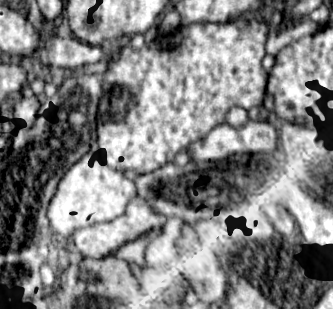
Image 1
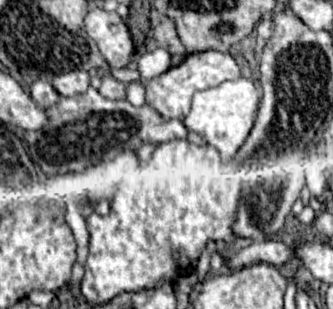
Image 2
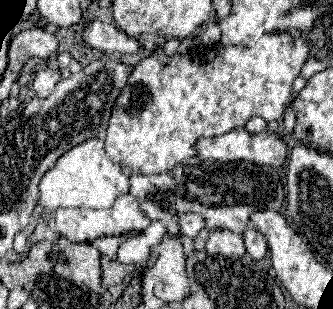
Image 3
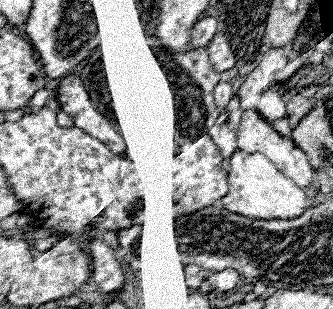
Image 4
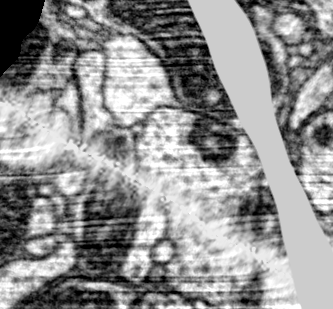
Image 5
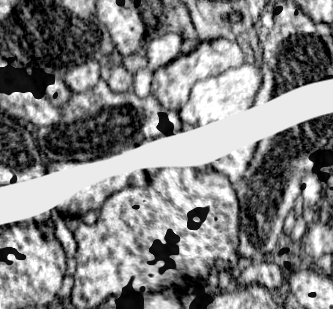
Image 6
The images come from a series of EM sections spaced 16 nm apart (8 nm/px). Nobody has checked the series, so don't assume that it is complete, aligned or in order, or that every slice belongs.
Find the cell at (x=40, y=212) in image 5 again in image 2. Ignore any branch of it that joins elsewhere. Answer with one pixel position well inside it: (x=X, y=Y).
(x=71, y=85)

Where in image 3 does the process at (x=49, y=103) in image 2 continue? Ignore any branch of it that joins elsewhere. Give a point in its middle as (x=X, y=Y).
(x=257, y=245)

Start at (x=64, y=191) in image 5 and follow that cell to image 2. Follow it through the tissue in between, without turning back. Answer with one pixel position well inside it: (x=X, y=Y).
(x=111, y=89)

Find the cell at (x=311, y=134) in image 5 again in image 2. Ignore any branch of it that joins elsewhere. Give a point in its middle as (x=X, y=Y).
(x=251, y=300)

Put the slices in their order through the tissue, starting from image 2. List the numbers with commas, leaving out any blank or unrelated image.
2, 6, 4, 3, 1, 5

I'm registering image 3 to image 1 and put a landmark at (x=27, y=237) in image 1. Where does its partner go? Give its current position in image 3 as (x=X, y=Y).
(x=12, y=202)

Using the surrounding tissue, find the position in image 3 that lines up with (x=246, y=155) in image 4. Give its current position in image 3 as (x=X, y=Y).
(x=116, y=193)

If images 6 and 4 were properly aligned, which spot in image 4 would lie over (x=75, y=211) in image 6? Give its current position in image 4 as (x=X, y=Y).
(x=63, y=102)

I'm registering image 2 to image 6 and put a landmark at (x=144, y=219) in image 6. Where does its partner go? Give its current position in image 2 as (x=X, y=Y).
(x=153, y=208)

